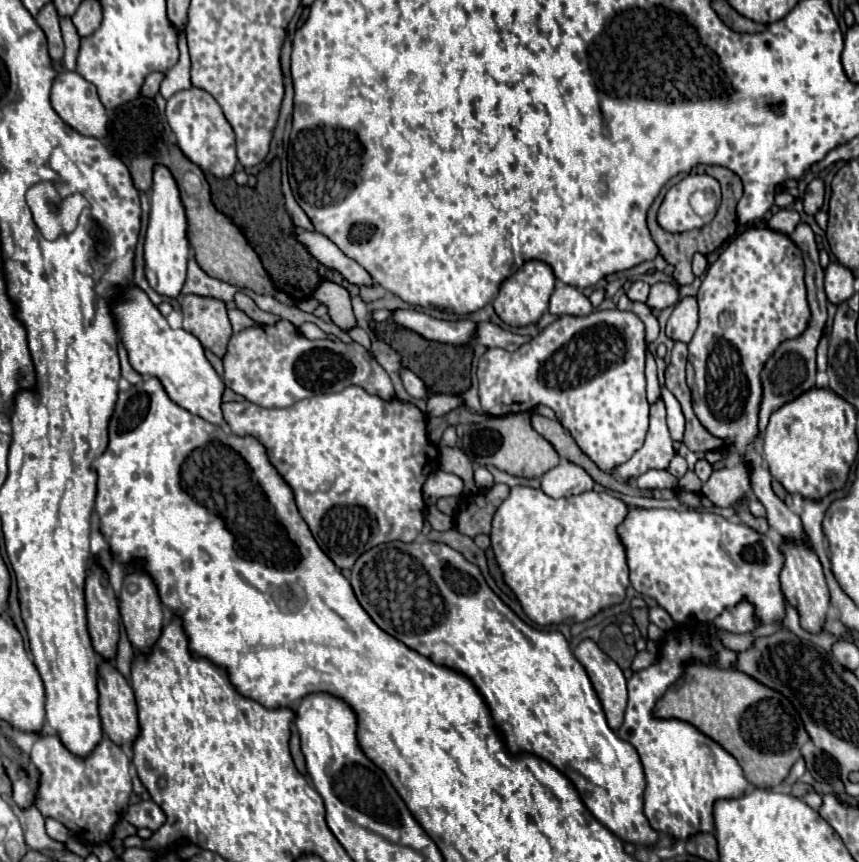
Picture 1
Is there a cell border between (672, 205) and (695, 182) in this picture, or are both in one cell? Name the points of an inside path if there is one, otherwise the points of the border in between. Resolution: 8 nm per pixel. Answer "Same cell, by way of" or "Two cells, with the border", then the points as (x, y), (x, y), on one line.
Same cell, by way of (673, 206), (683, 199)

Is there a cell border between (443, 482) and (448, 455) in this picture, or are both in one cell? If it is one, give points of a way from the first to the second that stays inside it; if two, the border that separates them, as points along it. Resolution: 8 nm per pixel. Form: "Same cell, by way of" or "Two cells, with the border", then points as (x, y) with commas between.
Two cells, with the border (439, 470), (453, 473), (462, 479), (463, 491), (460, 497)

